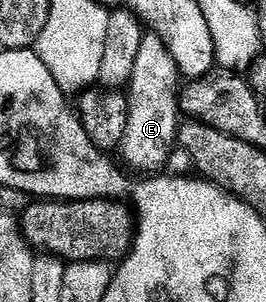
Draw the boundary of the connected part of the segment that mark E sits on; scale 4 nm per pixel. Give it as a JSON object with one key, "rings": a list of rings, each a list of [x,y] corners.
{"rings":[[[145,34],[134,71],[126,87],[126,96],[129,101],[128,124],[124,129],[124,141],[120,148],[120,156],[122,155],[123,161],[132,170],[158,173],[170,160],[170,152],[175,150],[180,126],[178,82],[180,83],[178,66],[172,61],[167,47],[160,41],[158,35]]]}

